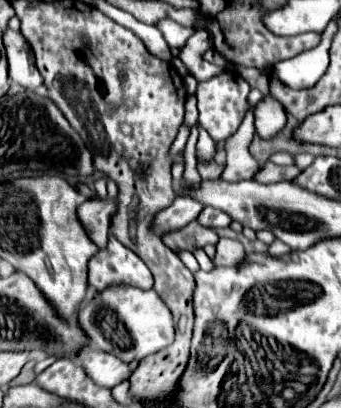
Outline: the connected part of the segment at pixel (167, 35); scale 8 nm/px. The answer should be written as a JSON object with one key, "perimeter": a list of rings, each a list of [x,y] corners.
{"perimeter":[[[161,20],[161,22],[157,24],[157,28],[161,30],[163,38],[167,40],[167,44],[169,44],[171,48],[181,48],[181,46],[185,44],[185,40],[193,34],[193,30],[183,28],[181,24],[177,24],[177,22],[173,22],[173,20]]]}

